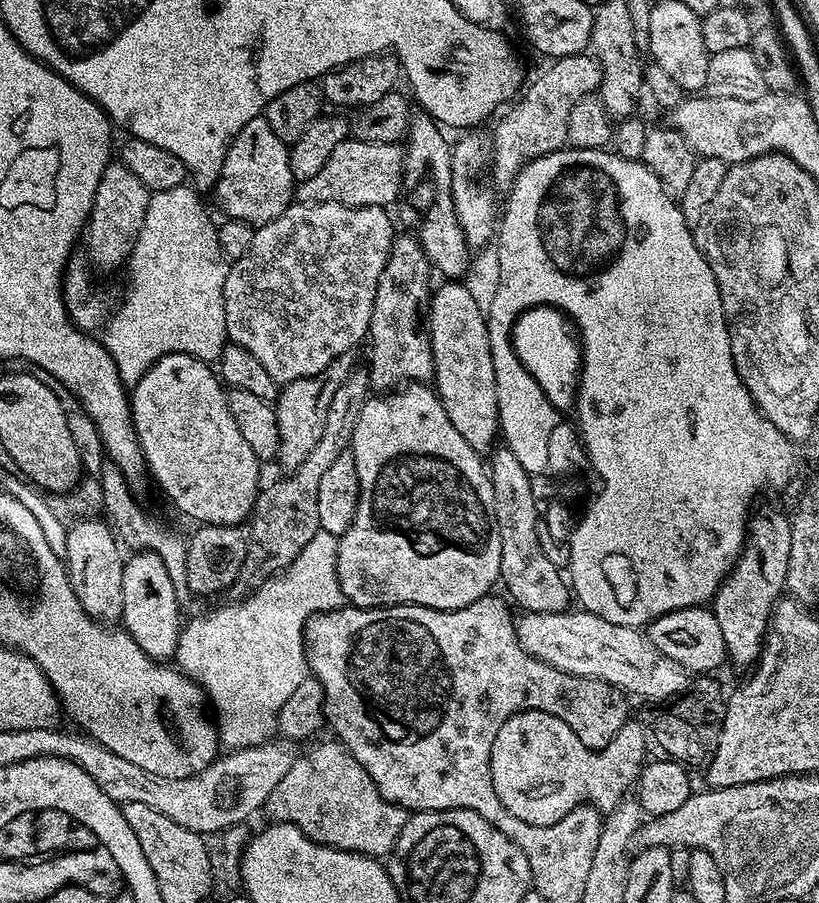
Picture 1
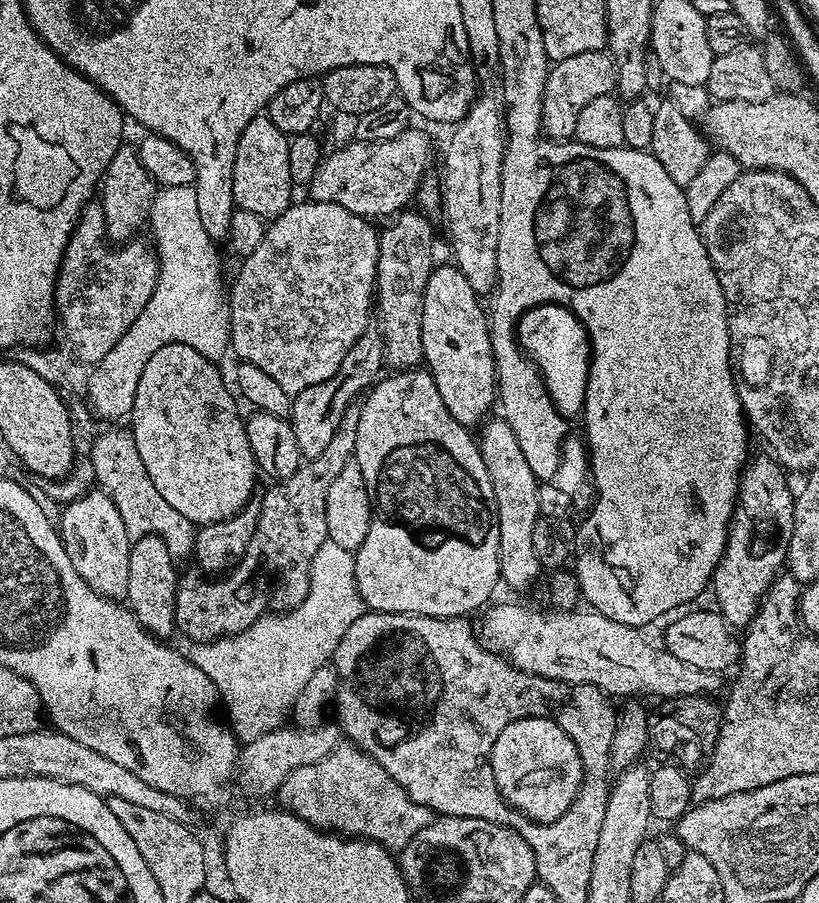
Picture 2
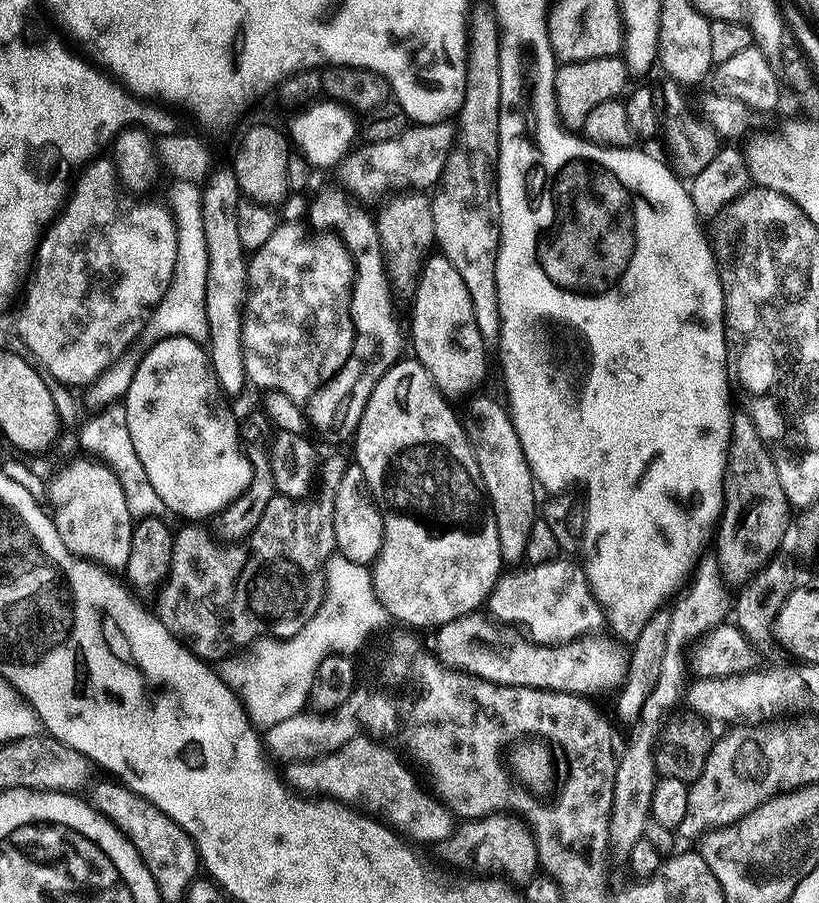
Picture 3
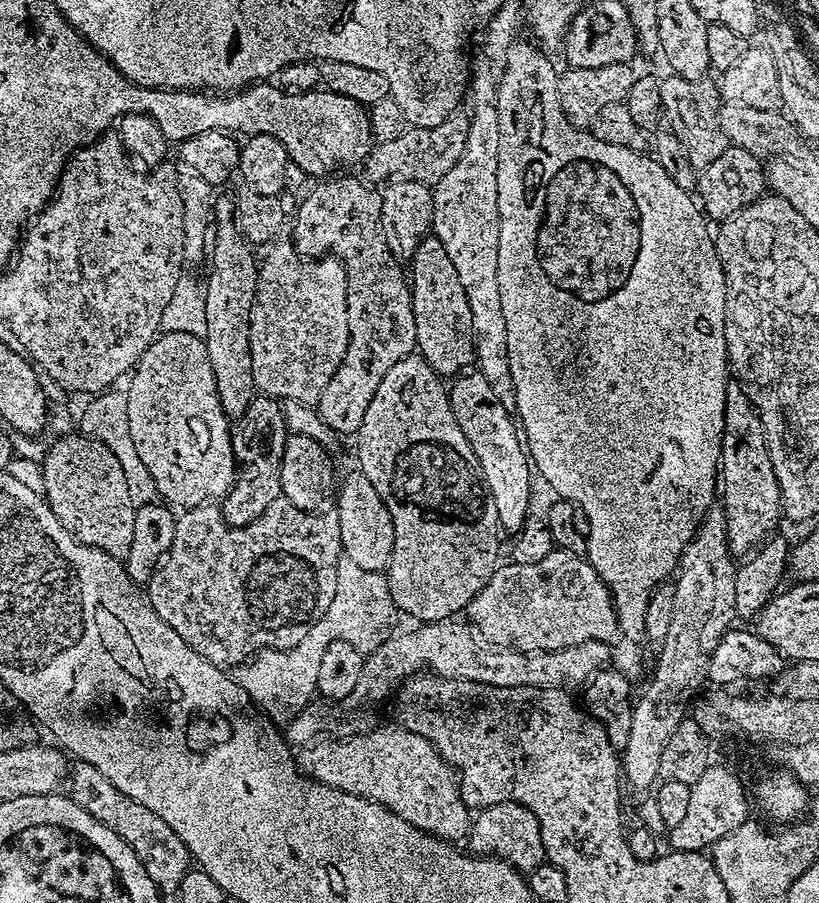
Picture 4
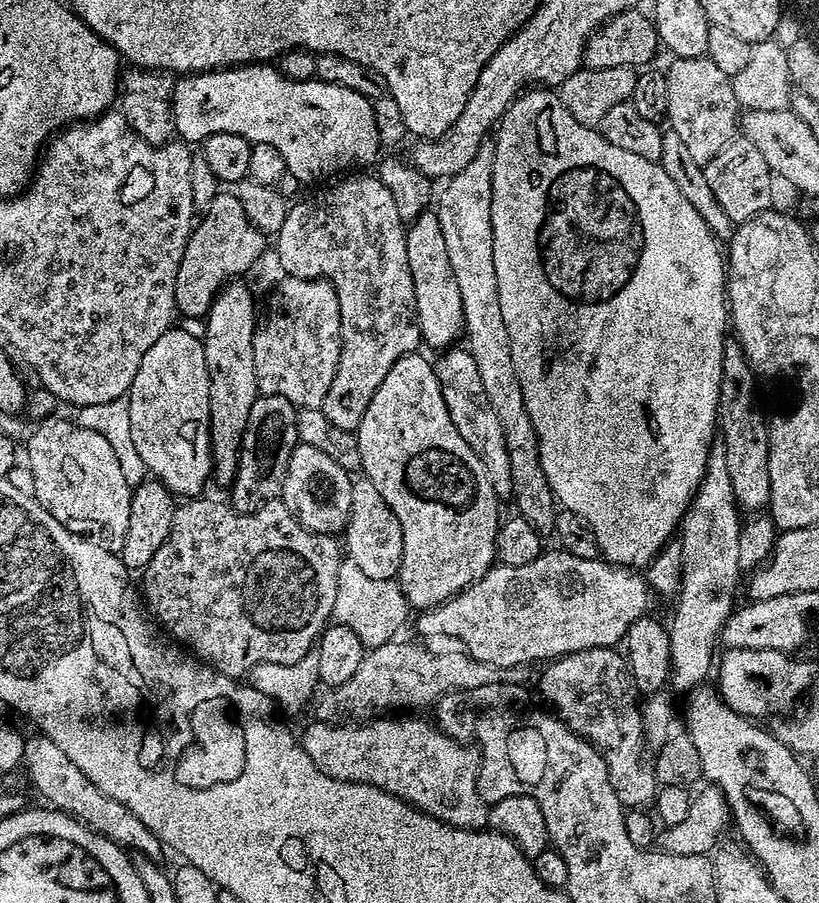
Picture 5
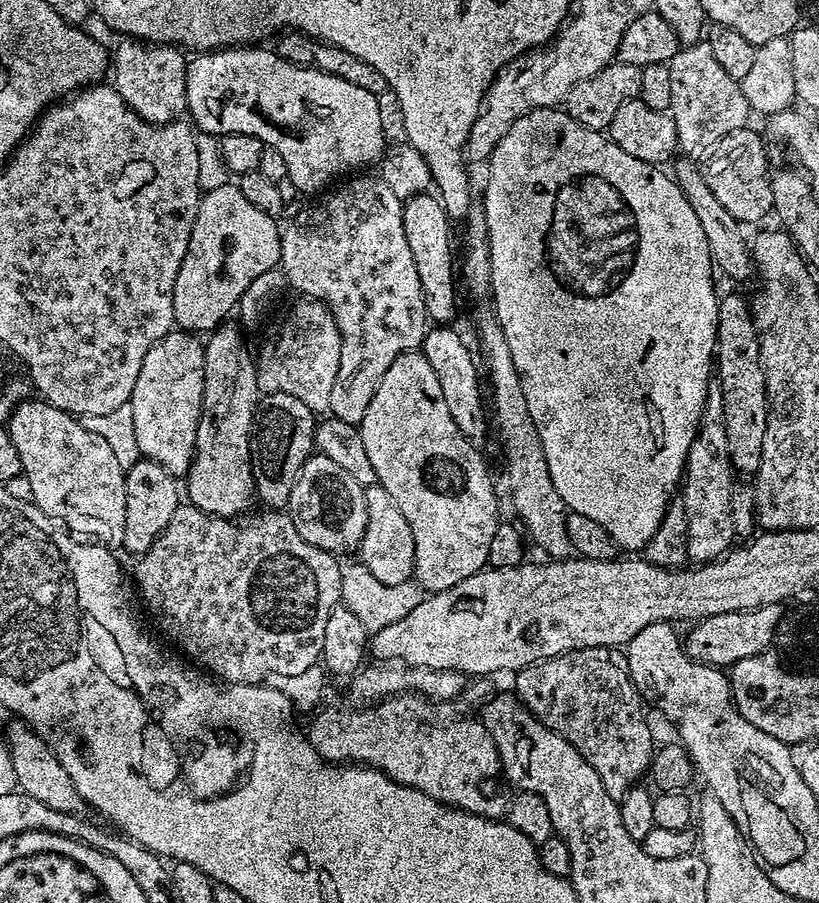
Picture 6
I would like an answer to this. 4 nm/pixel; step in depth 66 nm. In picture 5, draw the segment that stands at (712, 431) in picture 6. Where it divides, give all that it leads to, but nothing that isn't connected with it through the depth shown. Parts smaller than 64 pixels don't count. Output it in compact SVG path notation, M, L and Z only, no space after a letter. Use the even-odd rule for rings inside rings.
M713 443L708 450L708 461L704 467L704 477L698 490L692 496L692 504L686 510L683 520L680 521L678 539L682 546L682 562L684 563L684 577L680 583L680 595L675 601L676 613L672 616L672 625L667 625L666 631L670 642L670 684L673 684L683 694L691 693L701 687L708 676L708 671L713 671L714 657L717 655L718 637L722 626L728 620L728 615L734 610L732 595L736 592L736 582L742 575L738 562L738 538L742 512L734 498L734 486L730 486L730 473L726 470L726 454L723 443Z

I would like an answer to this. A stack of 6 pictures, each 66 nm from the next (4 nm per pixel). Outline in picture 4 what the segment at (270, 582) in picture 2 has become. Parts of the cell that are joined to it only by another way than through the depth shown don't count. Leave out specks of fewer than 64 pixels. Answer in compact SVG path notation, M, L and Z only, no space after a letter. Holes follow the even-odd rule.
M212 502L203 504L198 508L181 511L176 516L174 542L170 546L168 555L164 557L160 567L156 569L154 575L147 582L148 603L152 605L158 618L162 618L162 622L166 622L166 626L170 626L174 630L174 634L178 634L178 638L182 638L182 642L186 642L186 646L190 646L202 658L206 658L218 668L231 669L266 648L279 648L281 650L293 648L311 630L313 624L322 618L322 614L326 614L326 606L330 606L330 598L334 598L336 566L342 558L340 531L338 530L338 514L334 510L324 511L299 508L287 502L277 502L266 506L266 510L262 510L260 517L245 528L230 527L224 521L223 511Z

